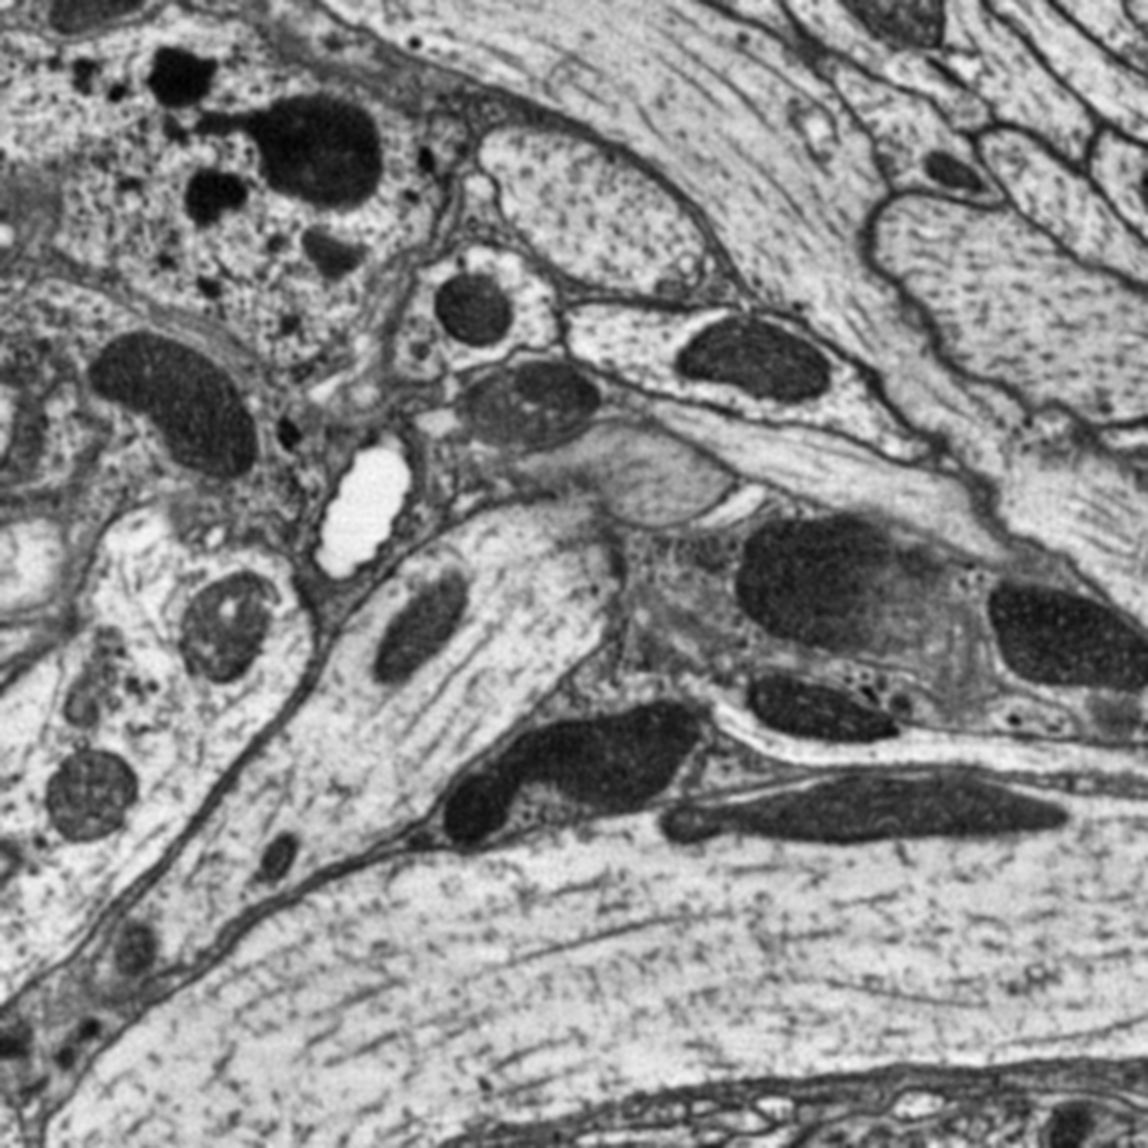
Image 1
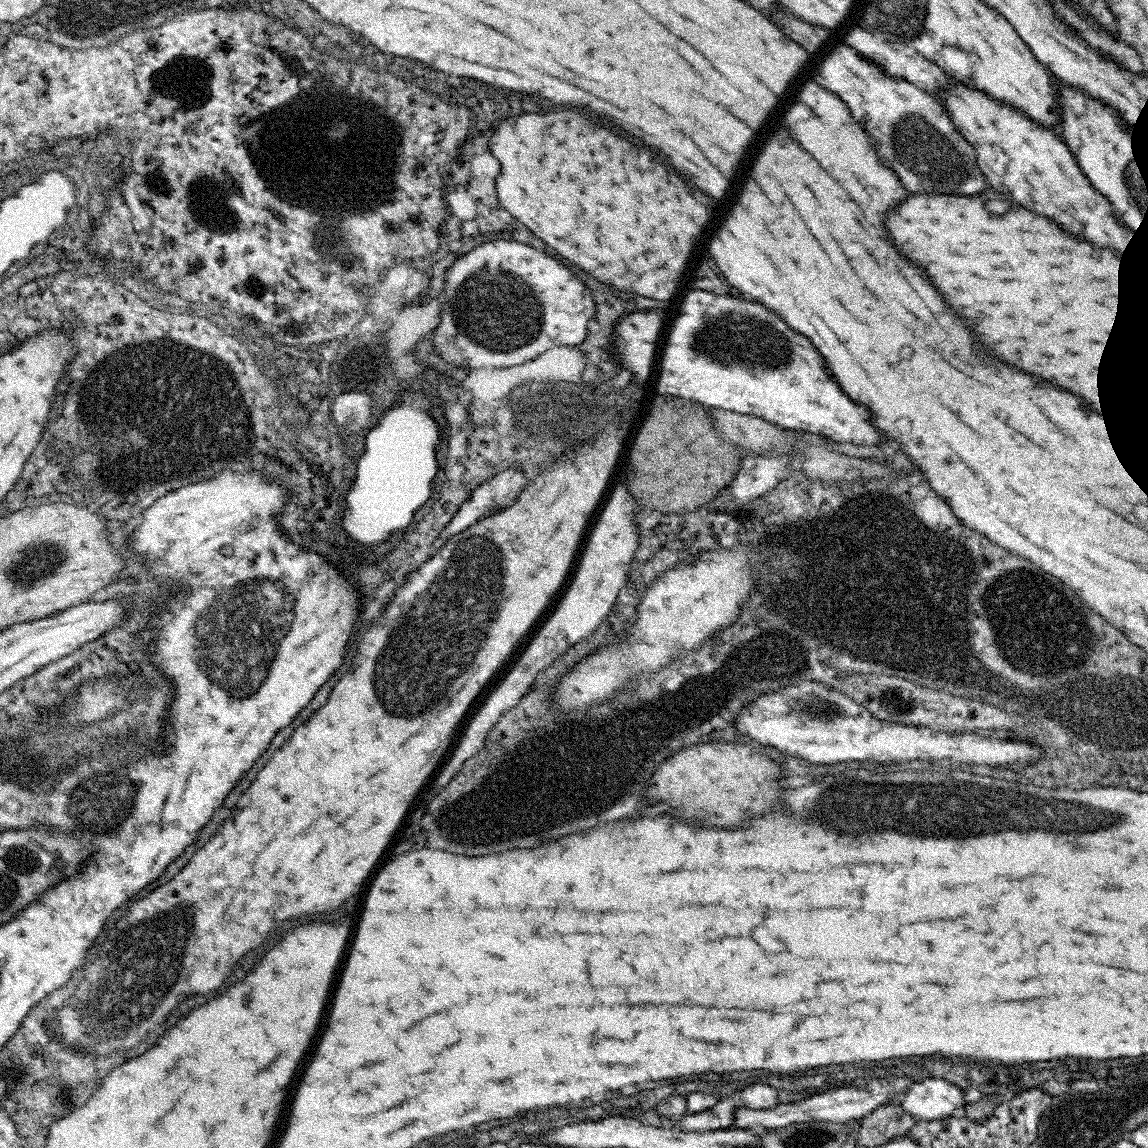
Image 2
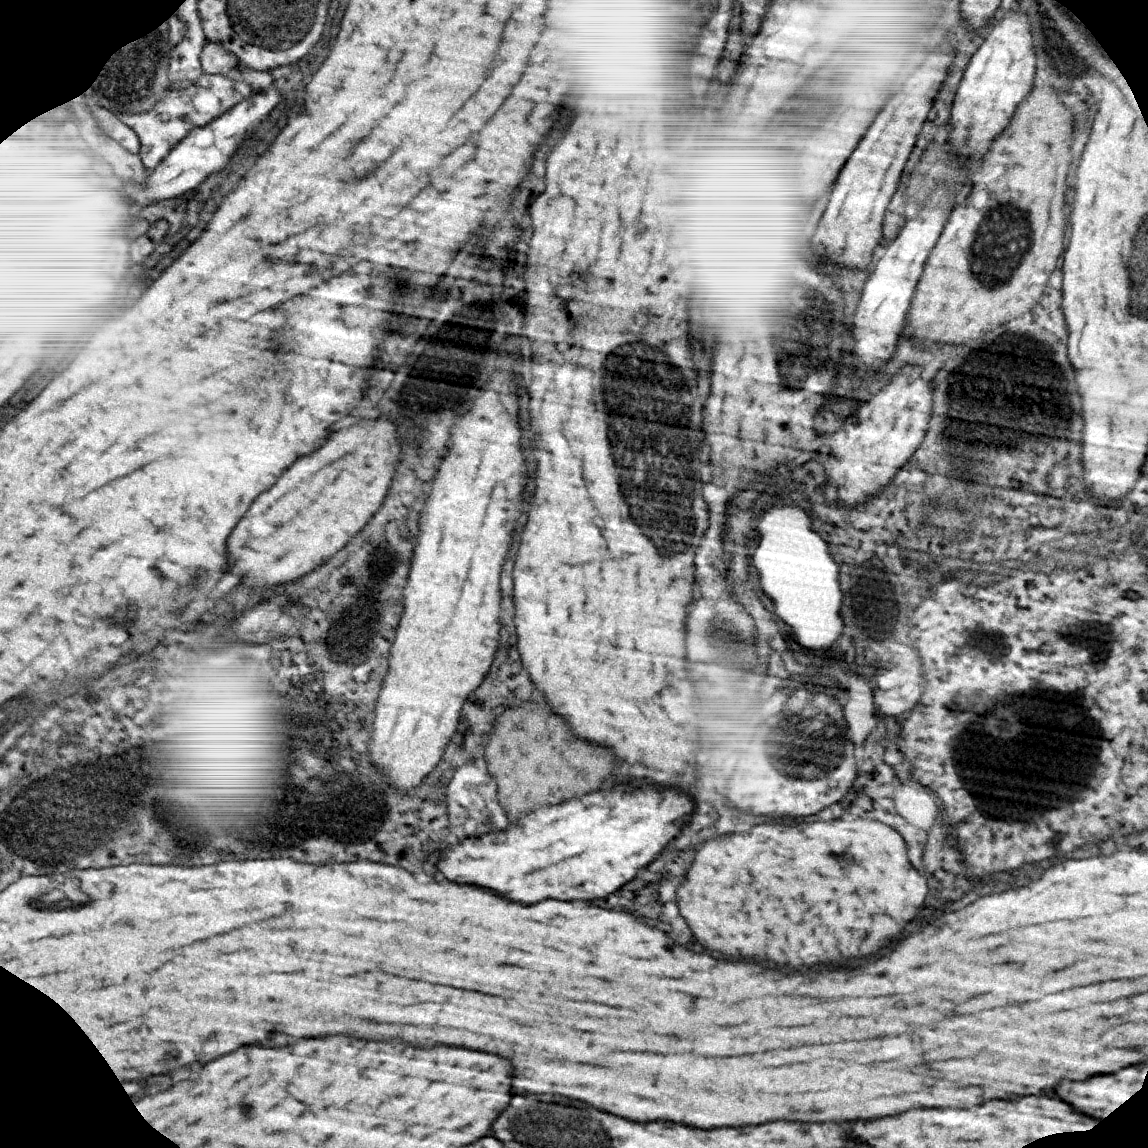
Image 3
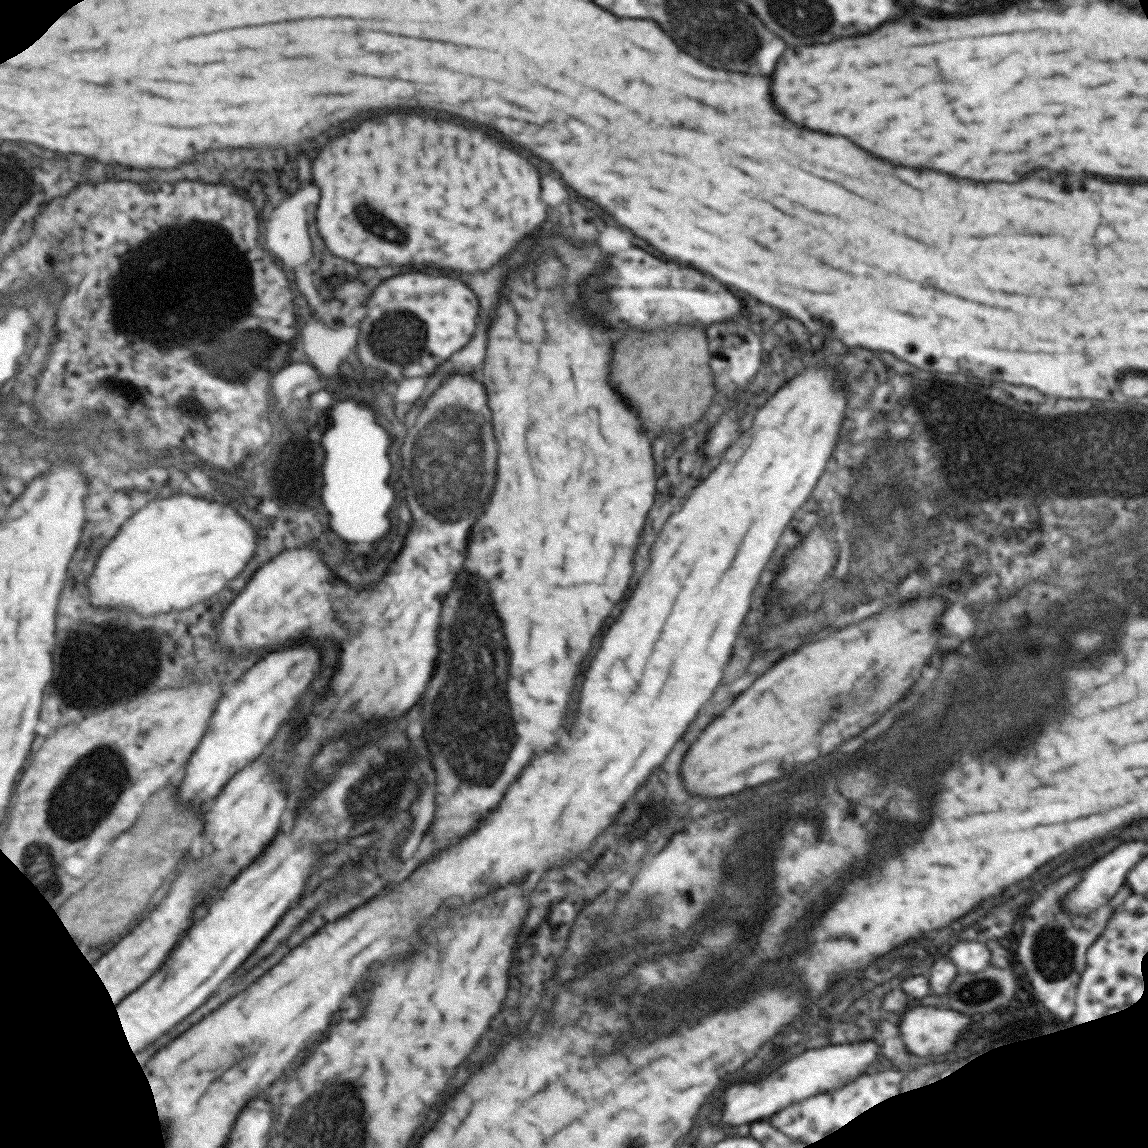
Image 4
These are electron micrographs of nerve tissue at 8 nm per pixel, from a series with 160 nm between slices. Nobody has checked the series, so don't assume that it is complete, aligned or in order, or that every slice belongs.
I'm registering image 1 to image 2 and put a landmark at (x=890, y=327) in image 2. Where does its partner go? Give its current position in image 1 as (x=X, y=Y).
(x=904, y=334)

